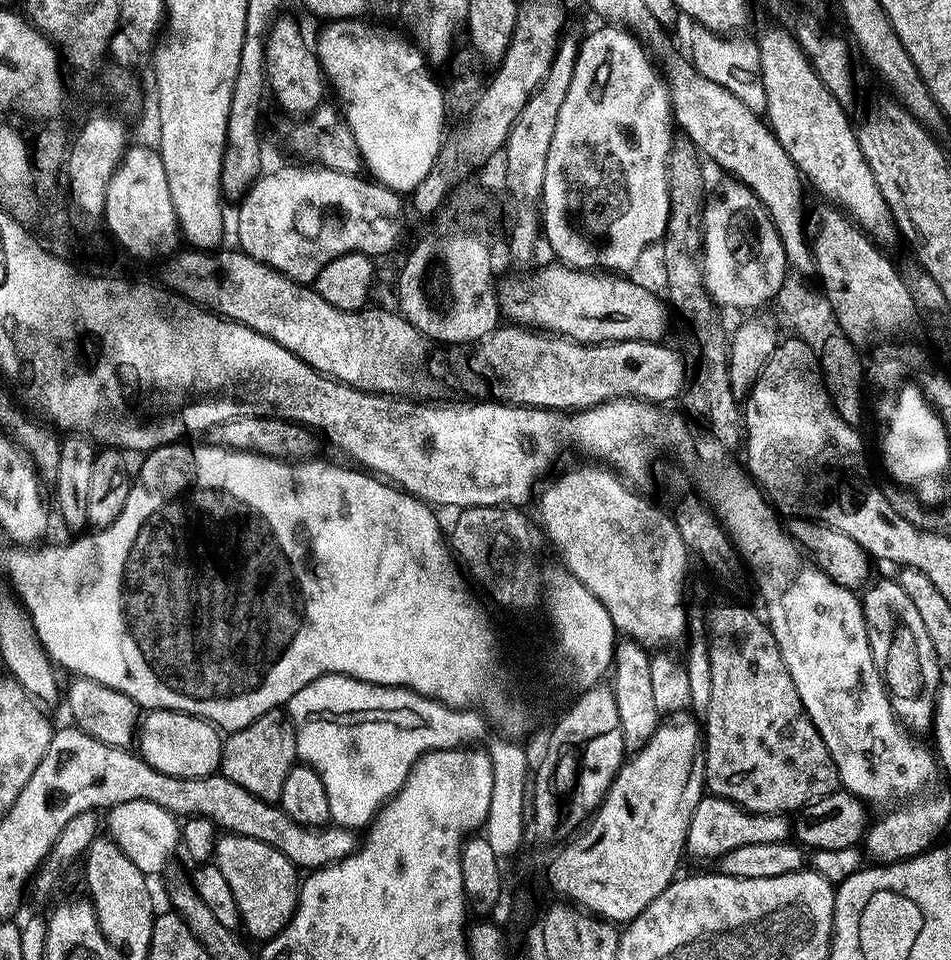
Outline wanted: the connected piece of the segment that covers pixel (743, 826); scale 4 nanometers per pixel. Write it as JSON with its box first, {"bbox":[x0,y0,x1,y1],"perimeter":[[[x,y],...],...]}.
{"bbox":[686,794,790,858],"perimeter":[[[704,794],[704,797],[701,795],[697,799],[696,809],[693,810],[690,818],[686,848],[689,853],[693,852],[696,856],[715,856],[716,858],[746,843],[788,840],[789,836],[790,824],[783,815],[747,812],[732,800]]]}

